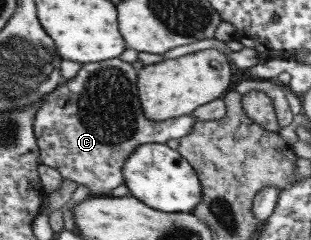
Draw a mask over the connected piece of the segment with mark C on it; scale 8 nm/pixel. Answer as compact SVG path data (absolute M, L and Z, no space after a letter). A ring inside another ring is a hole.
M118 58L82 64L74 77L44 95L32 123L39 162L57 170L63 179L86 186L89 194L106 196L123 183L121 168L136 147L186 136L195 121L191 113L160 122L144 118L134 94L136 74L128 62ZM128 90L132 92L130 98Z

